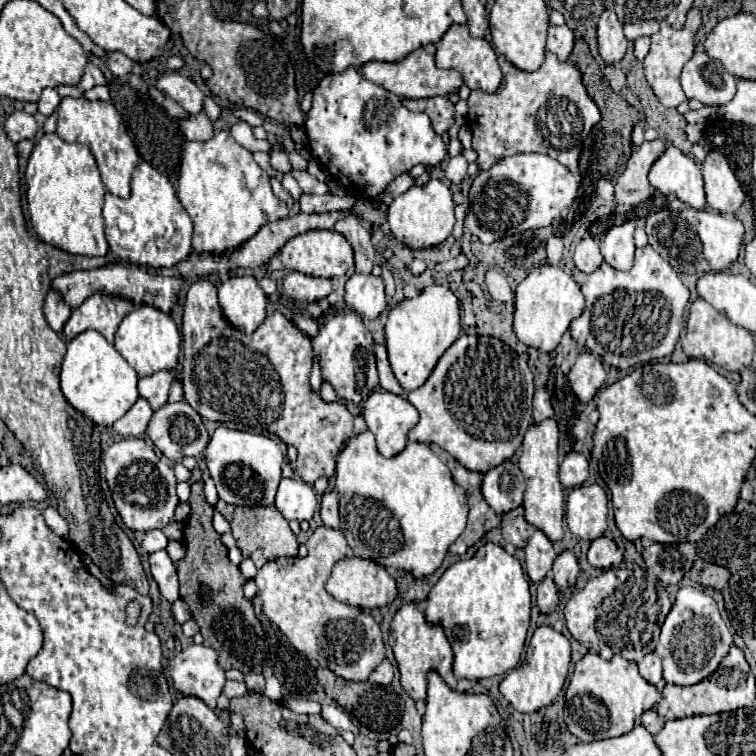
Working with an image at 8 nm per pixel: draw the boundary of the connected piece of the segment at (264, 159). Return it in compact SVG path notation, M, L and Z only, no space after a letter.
M254 152L254 160L256 160L256 164L260 166L260 168L264 168L270 176L276 176L278 180L282 178L282 174L280 172L276 172L276 170L272 170L270 168L270 162L268 162L268 154L266 152Z

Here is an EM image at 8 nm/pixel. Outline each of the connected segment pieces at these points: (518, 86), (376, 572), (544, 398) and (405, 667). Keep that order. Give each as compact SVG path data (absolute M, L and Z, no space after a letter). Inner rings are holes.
M546 54L544 64L536 72L522 72L498 56L504 74L500 88L494 94L472 90L468 98L468 128L472 132L472 148L478 152L480 170L490 170L496 162L524 152L548 154L550 158L564 158L570 172L578 172L578 156L584 138L592 126L600 122L598 106L588 98L582 86L580 72L568 64L558 62L554 54ZM550 110L550 130L548 130Z
M356 556L354 558L344 558L334 566L332 576L326 582L326 590L338 602L348 604L348 606L358 606L362 610L366 610L366 608L382 608L382 606L394 602L394 598L398 594L394 578L382 566L376 566L374 562L368 562L368 560L356 558Z
M538 390L534 394L534 422L540 424L546 418L554 416L554 409L551 403L551 396L548 396L546 390Z
M418 604L402 606L396 612L390 628L392 628L390 630L390 644L392 644L392 652L396 656L396 662L398 662L400 684L414 702L426 700L426 676L430 670L436 670L450 688L456 688L456 678L452 674L454 654L452 654L450 642L446 640L444 630L440 626L432 626L424 620L424 614L420 612Z

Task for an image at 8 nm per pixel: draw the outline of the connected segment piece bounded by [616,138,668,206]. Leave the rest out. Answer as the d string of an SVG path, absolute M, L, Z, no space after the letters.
M656 138L632 150L624 172L616 180L616 200L620 206L638 206L646 198L650 198L648 172L666 148L668 142L664 138Z

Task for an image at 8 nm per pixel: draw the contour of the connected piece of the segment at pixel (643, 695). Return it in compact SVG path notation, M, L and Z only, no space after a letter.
M586 654L576 662L566 690L564 720L568 730L576 738L582 738L582 742L614 738L630 732L642 712L652 710L661 698L658 690L638 674L638 666L634 662L624 660L620 654L612 660L604 660L598 654Z

